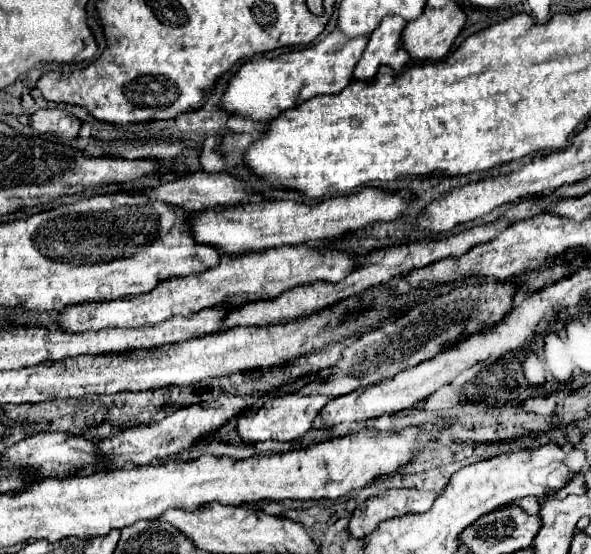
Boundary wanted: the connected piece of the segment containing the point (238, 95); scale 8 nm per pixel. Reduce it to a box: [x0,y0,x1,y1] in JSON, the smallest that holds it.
[221,28,367,122]

